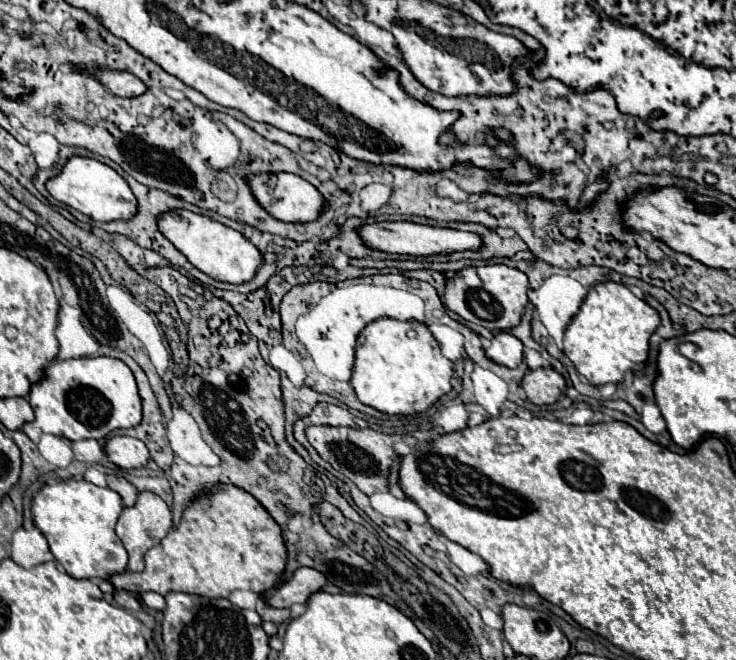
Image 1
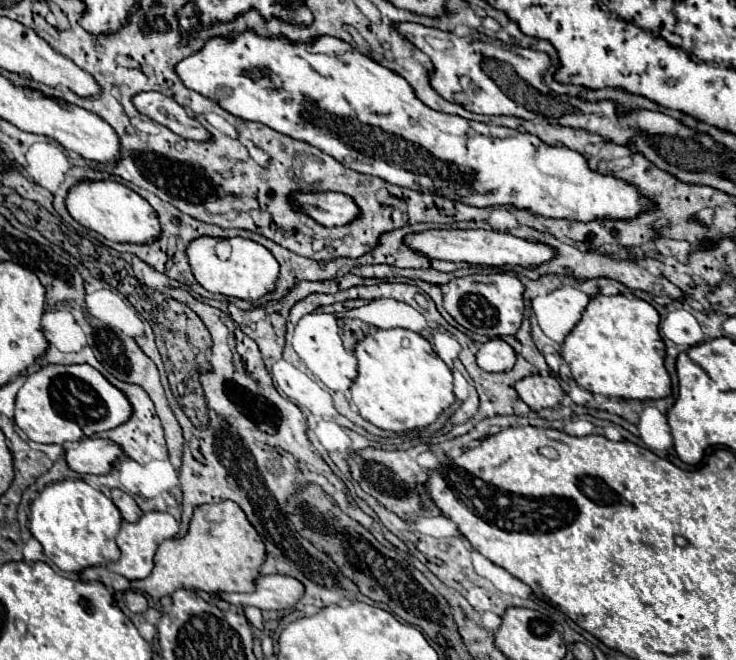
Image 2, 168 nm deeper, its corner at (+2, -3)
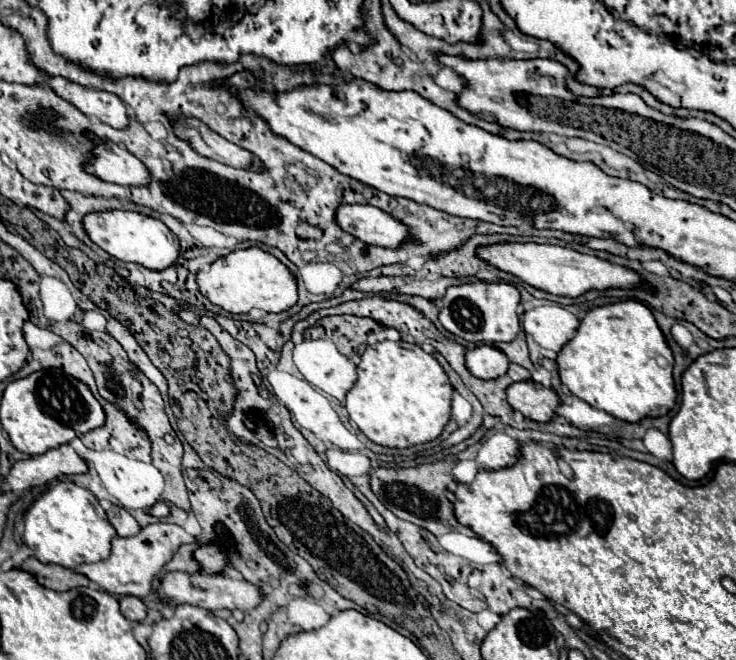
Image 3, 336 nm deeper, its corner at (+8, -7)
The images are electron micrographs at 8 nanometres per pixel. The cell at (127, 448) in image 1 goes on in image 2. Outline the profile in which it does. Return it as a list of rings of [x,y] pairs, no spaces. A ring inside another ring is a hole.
[[[81,438],[77,444],[65,446],[65,462],[77,474],[107,474],[121,454],[117,444],[101,438]]]

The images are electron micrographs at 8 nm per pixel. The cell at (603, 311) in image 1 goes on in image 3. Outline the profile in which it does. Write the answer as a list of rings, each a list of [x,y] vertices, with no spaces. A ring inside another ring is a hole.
[[[623,300],[607,306],[597,306],[585,314],[577,334],[557,354],[561,382],[571,390],[573,396],[585,400],[593,408],[605,410],[615,418],[637,422],[643,416],[661,416],[675,406],[673,386],[673,354],[665,344],[665,336],[659,330],[651,310],[637,300]]]

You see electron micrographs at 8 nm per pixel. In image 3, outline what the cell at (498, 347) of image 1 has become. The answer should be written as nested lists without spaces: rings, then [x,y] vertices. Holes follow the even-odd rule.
[[[481,344],[467,352],[467,370],[481,380],[499,378],[507,372],[507,368],[509,368],[507,356],[503,356],[503,352],[499,352],[495,346]]]

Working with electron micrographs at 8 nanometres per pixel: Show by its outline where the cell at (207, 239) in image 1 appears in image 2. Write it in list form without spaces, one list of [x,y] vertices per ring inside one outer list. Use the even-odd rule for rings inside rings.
[[[211,236],[197,238],[187,248],[189,264],[195,280],[213,294],[233,296],[241,300],[259,300],[265,294],[273,292],[279,278],[279,262],[275,256],[261,244],[247,238],[229,238],[219,240]]]

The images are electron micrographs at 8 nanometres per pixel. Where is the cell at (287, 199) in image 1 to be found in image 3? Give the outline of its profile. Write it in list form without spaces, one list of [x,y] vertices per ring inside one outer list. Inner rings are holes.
[[[341,204],[335,212],[335,222],[347,234],[383,248],[397,248],[409,238],[403,222],[369,204]]]

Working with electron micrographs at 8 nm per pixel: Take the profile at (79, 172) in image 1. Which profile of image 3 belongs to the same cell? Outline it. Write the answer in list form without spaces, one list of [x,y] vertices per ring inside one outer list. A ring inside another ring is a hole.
[[[133,210],[89,212],[83,218],[83,228],[99,248],[103,248],[107,254],[123,262],[137,262],[143,264],[145,268],[167,268],[167,264],[175,264],[179,256],[177,236],[161,220],[141,212]]]

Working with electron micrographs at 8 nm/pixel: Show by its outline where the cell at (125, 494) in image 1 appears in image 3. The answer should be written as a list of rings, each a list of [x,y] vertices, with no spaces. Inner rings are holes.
[[[111,506],[107,510],[107,516],[109,516],[109,522],[115,526],[119,536],[133,536],[135,532],[141,530],[137,520],[125,508],[121,508],[121,506]]]

